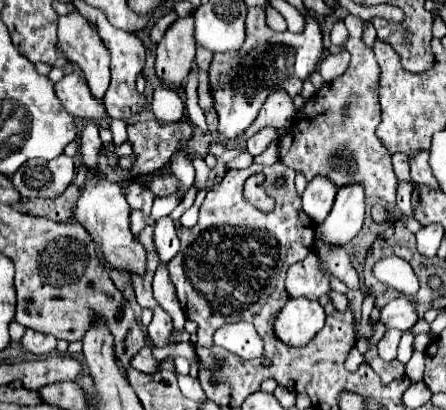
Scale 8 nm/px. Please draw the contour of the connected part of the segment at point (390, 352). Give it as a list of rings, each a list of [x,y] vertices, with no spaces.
[[[388,330],[388,332],[384,334],[384,338],[378,342],[376,348],[378,348],[378,356],[380,356],[382,360],[386,360],[386,362],[396,360],[396,350],[398,350],[400,336],[402,336],[402,332],[398,332],[398,330]]]

